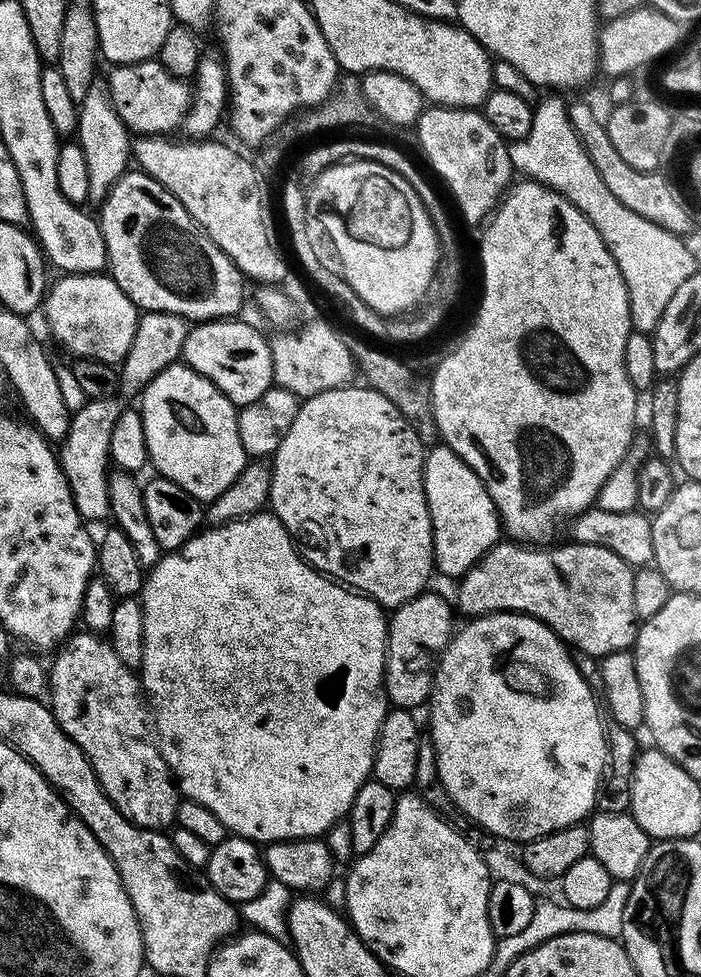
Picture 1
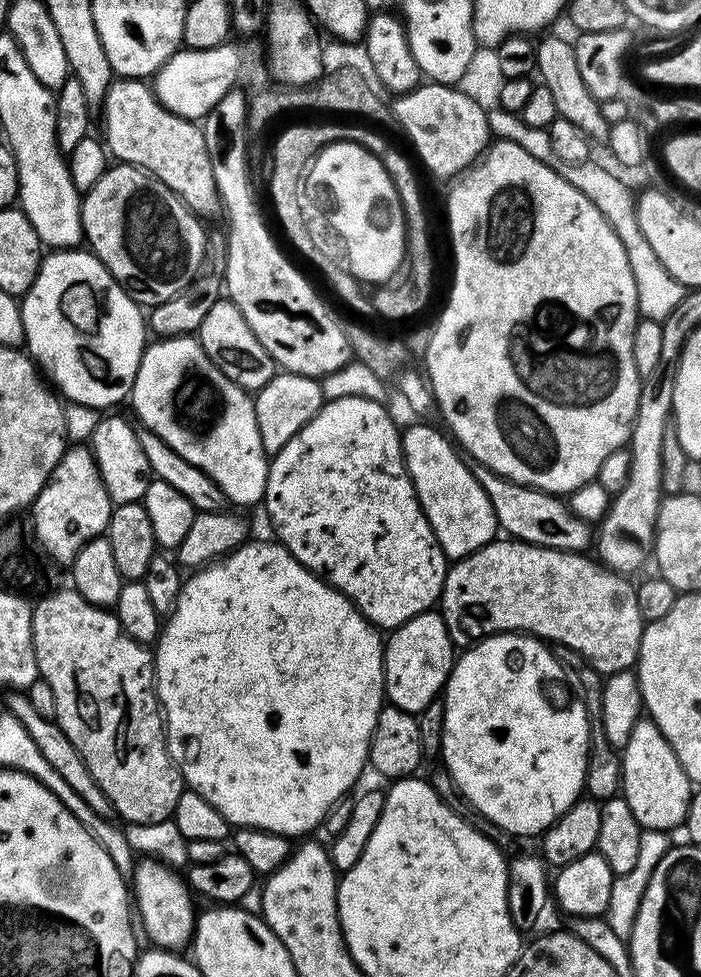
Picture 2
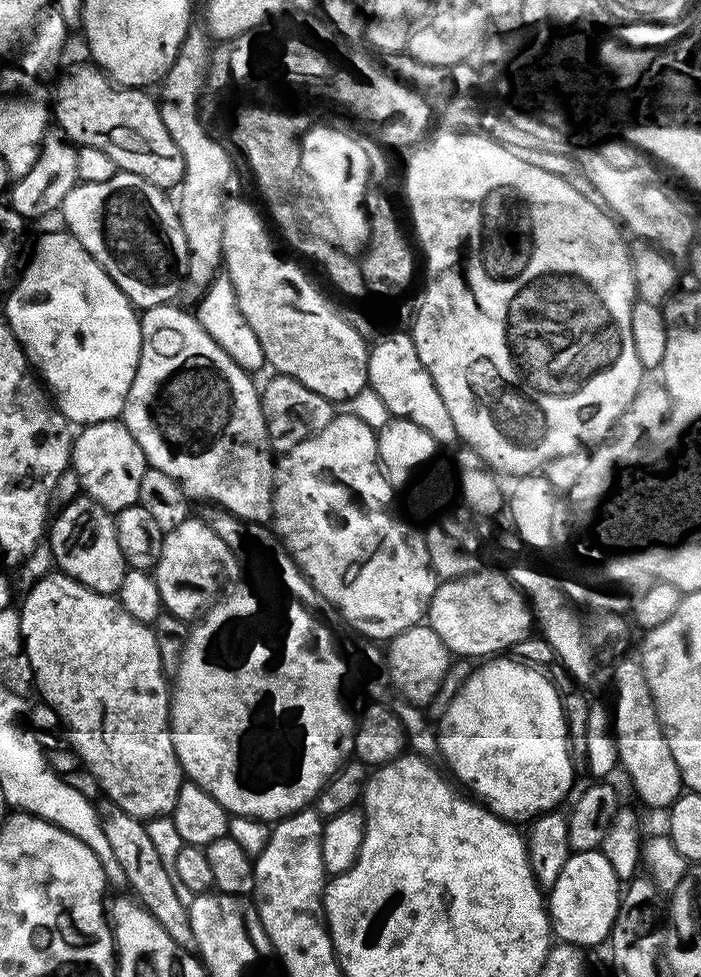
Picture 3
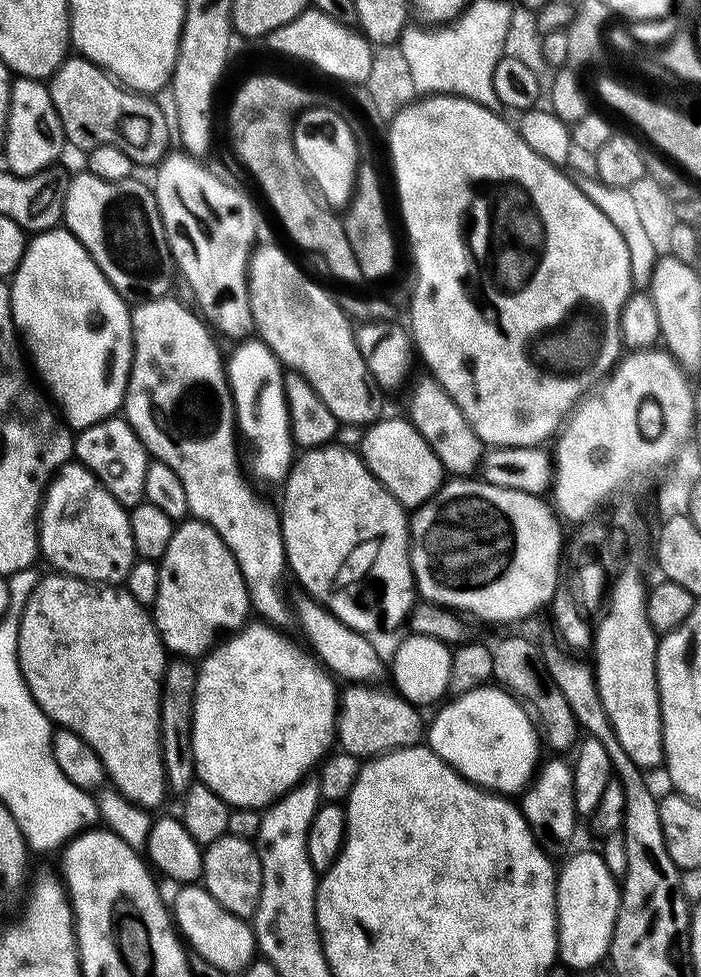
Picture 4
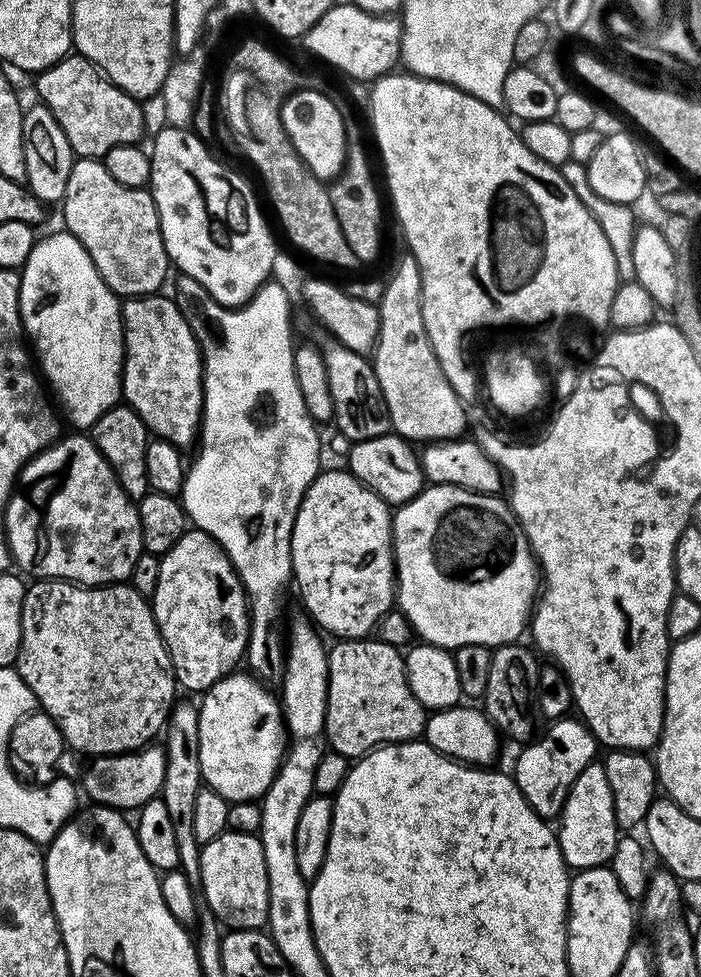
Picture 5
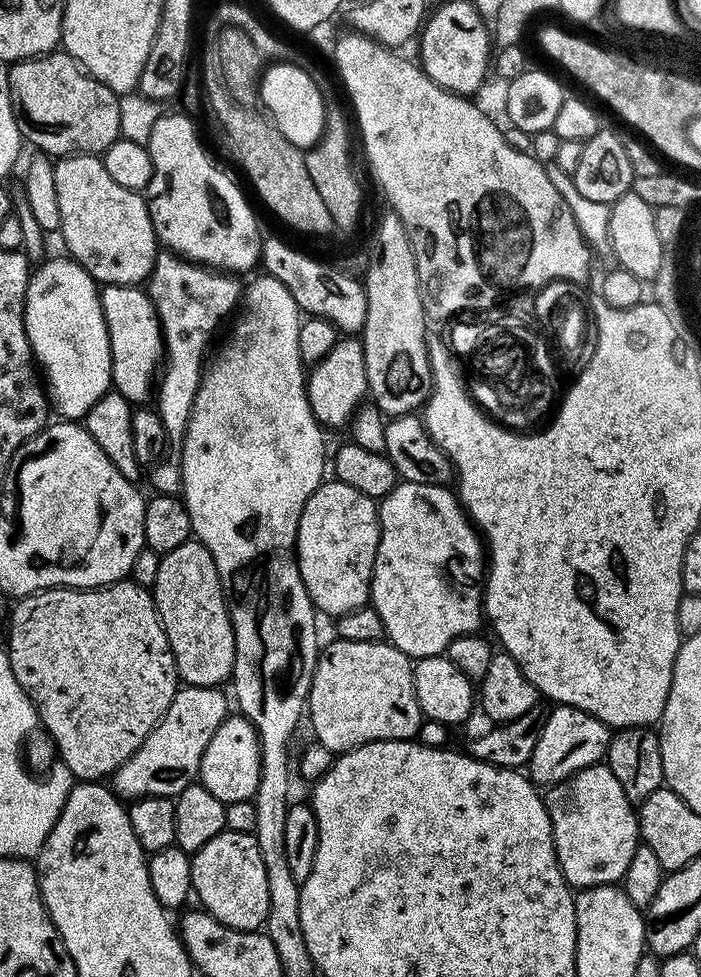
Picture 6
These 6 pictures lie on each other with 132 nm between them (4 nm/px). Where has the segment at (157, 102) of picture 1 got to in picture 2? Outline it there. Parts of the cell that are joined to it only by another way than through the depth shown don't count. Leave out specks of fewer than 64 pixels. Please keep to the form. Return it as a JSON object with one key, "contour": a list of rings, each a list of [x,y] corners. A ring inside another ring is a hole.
{"contour":[[[225,42],[210,50],[181,47],[151,77],[150,87],[156,101],[183,120],[203,121],[227,92],[241,83],[239,80],[240,71],[244,68],[244,56],[239,46],[232,43]]]}

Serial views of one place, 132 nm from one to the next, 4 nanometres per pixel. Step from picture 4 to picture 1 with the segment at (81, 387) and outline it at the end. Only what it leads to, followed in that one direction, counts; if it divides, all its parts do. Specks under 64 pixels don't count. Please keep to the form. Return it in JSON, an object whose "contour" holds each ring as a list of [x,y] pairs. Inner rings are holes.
{"contour":[[[72,273],[59,277],[60,280],[51,285],[44,300],[46,320],[56,341],[60,342],[68,351],[78,355],[76,357],[116,366],[126,357],[134,338],[139,309],[128,295],[118,286],[115,280],[103,273],[90,275],[74,275]]]}

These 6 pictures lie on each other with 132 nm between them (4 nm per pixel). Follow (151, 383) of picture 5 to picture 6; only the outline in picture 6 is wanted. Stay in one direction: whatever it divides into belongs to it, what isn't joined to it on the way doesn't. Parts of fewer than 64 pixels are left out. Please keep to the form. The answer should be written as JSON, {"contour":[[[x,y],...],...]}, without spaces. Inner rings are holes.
{"contour":[[[108,284],[100,292],[101,308],[109,332],[113,389],[131,404],[142,404],[152,372],[159,367],[163,351],[163,335],[156,308],[147,291],[135,285]]]}

